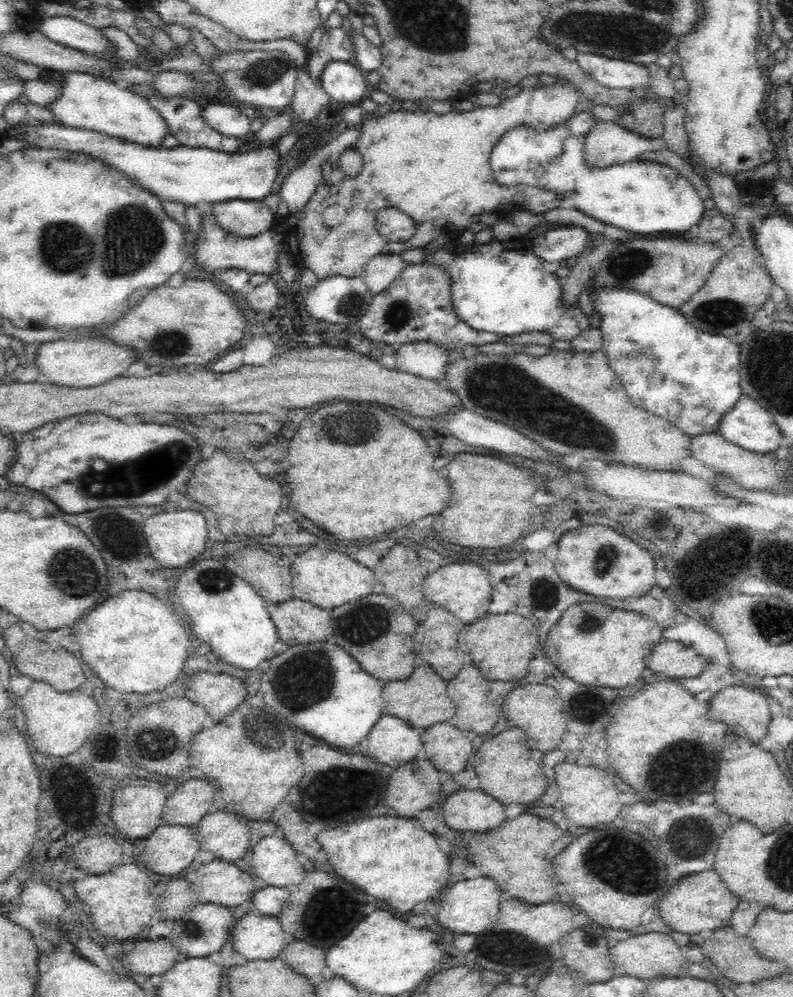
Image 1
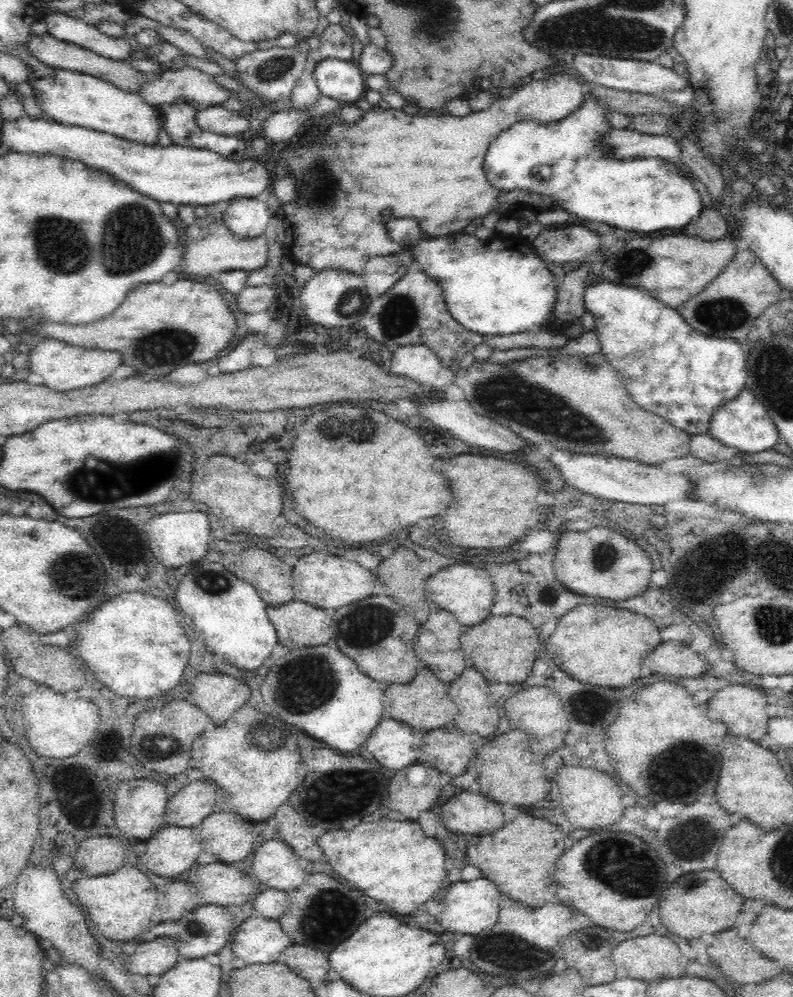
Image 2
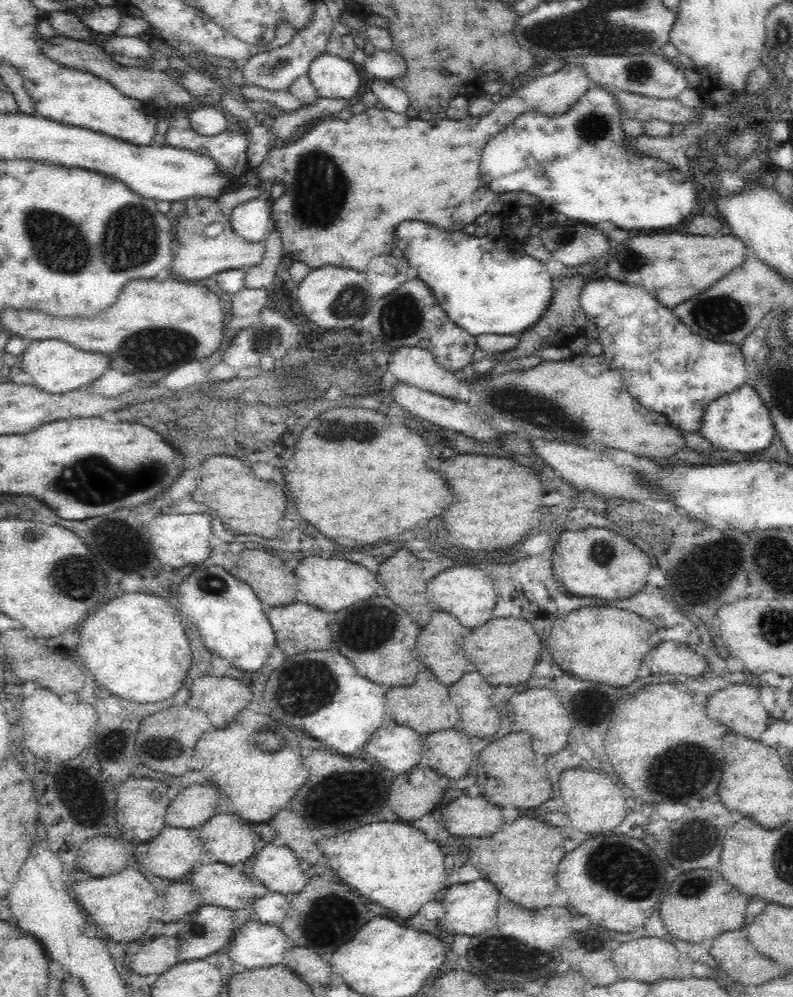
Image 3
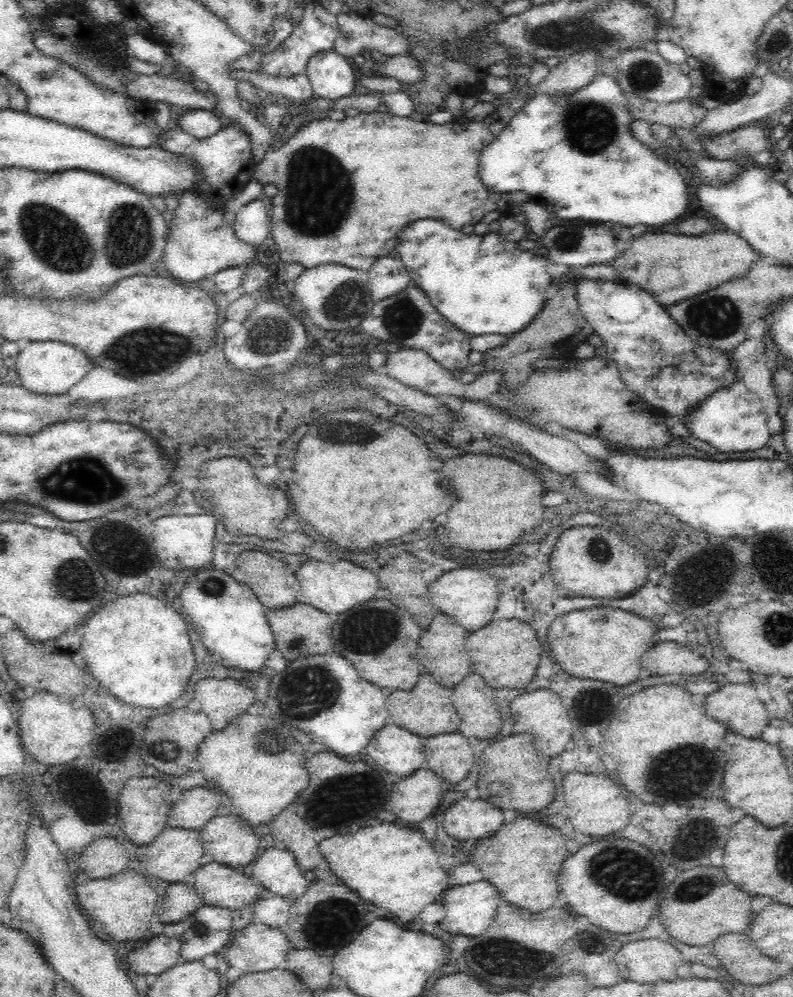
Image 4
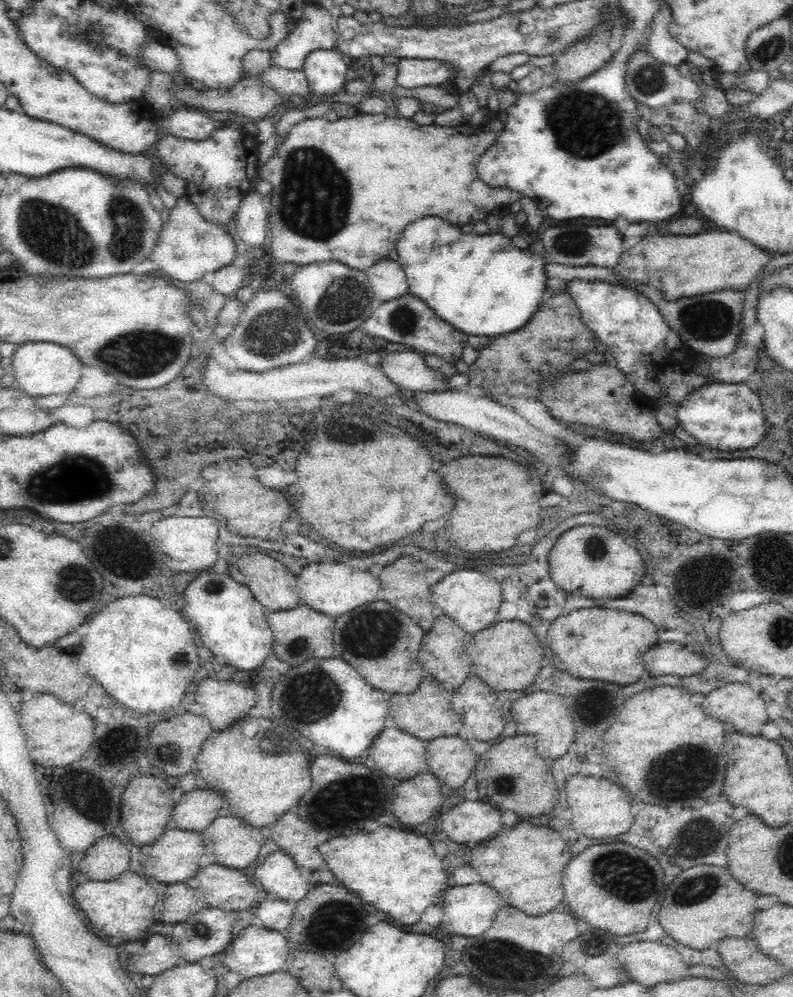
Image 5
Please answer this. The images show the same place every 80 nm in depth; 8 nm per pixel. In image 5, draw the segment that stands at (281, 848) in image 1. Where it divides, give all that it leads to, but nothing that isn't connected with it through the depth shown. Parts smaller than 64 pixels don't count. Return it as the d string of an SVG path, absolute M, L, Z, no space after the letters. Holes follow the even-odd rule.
M282 850L269 854L256 868L254 879L258 879L270 897L282 898L293 905L302 900L311 888L303 877L294 859Z

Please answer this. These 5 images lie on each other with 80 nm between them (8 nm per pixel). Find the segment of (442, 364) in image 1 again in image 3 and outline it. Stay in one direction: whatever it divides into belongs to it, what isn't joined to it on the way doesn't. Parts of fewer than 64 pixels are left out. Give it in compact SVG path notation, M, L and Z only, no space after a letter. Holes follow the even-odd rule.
M411 346L389 352L388 373L399 382L459 401L470 398L471 384L461 382L452 371L441 368L430 351Z

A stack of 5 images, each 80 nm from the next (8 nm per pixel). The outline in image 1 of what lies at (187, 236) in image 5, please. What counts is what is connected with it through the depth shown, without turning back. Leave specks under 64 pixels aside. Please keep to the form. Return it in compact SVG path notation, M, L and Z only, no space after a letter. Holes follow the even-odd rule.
M209 207L202 208L202 226L201 232L196 234L196 242L194 244L194 259L197 268L201 270L214 270L220 272L226 269L246 270L251 275L259 272L262 274L270 274L277 279L278 272L278 253L287 251L286 238L288 227L280 226L282 234L275 230L266 230L261 234L253 237L239 237L223 230L222 227L215 222L213 214L209 212Z

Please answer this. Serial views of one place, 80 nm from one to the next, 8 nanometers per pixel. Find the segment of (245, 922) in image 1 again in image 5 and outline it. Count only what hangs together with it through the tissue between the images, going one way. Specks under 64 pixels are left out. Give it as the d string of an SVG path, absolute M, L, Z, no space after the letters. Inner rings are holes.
M253 923L236 931L231 943L222 952L224 953L222 964L228 971L237 972L242 980L263 977L275 972L287 972L289 950L286 944L288 940L281 931L273 931Z

